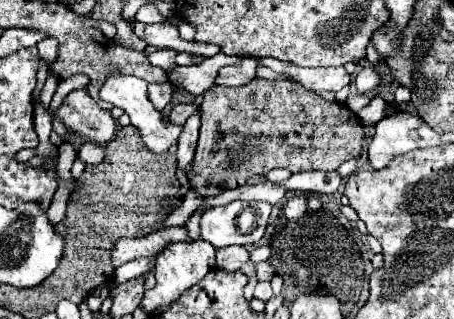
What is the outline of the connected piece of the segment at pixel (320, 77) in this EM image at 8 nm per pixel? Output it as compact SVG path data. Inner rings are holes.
M261 58L261 64L269 66L277 74L287 76L293 82L299 82L303 88L317 92L317 90L331 90L339 92L343 86L351 82L351 76L345 72L343 66L339 68L303 68L291 62L273 60L273 58Z

